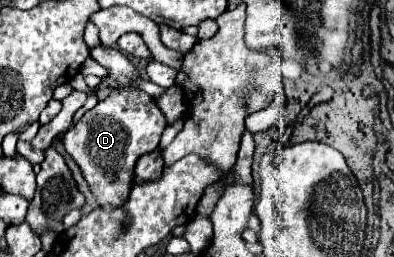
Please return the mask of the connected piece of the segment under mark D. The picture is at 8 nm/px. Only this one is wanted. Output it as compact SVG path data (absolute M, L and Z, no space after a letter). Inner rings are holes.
M126 88L126 92L110 92L64 134L64 150L78 164L100 208L122 208L126 204L134 186L134 166L142 154L158 148L164 126L166 118L156 102L144 92Z

